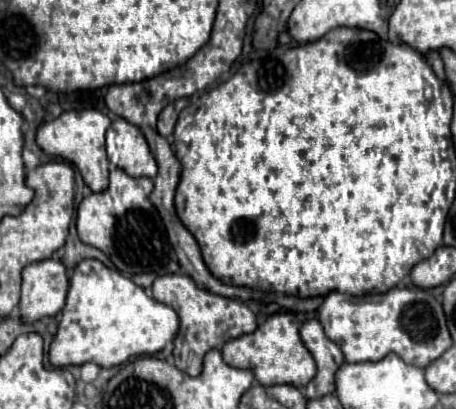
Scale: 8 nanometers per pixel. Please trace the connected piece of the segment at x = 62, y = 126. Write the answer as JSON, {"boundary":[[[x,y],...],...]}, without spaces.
{"boundary":[[[71,110],[63,112],[55,120],[43,122],[37,130],[37,144],[43,152],[61,156],[63,160],[75,164],[85,180],[85,184],[93,192],[105,190],[109,186],[109,160],[107,160],[107,150],[105,150],[105,132],[111,126],[111,120],[107,114],[99,110]]]}

